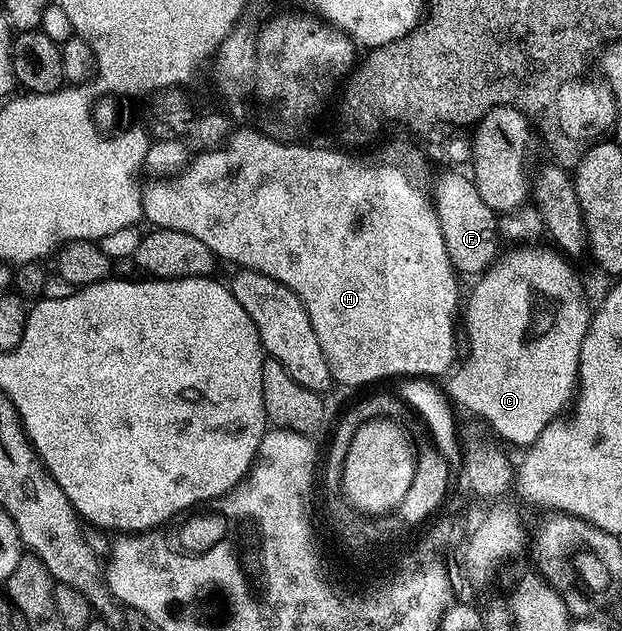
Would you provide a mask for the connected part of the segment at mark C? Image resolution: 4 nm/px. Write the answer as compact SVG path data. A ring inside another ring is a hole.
M518 247L515 253L501 254L500 260L496 261L485 273L477 278L474 290L470 293L470 298L464 301L464 317L466 313L466 325L464 331L470 340L470 354L453 370L450 379L453 384L448 393L451 398L460 397L464 404L470 405L470 409L475 418L481 419L494 430L495 434L503 442L511 441L514 445L528 447L544 431L544 427L553 424L567 412L568 406L575 400L578 388L578 368L580 367L580 343L584 343L584 335L590 326L592 316L592 305L586 302L586 297L582 294L582 281L578 278L578 273L573 269L571 262L559 252L548 253L538 250L538 247Z

